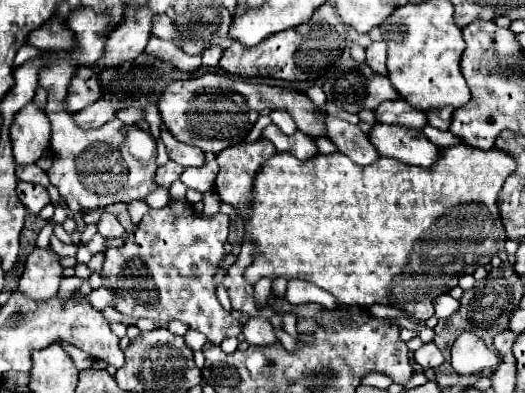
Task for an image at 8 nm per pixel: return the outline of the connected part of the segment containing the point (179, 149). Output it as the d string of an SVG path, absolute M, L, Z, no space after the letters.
M161 125L161 141L167 147L169 159L177 161L179 165L183 165L183 167L197 167L197 165L205 163L203 151L199 147L193 147L193 145L187 145L187 143L181 143L181 141L173 139L173 135L169 135L165 125Z

